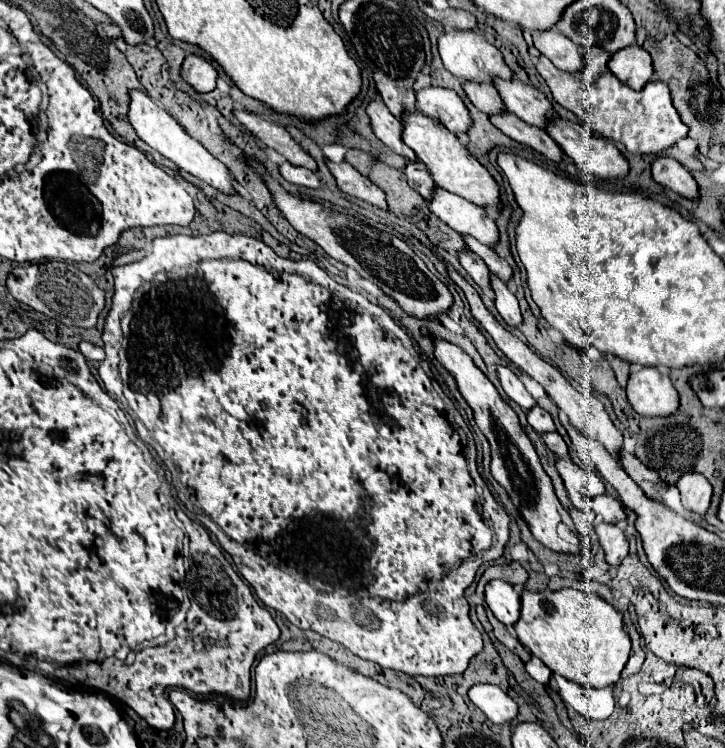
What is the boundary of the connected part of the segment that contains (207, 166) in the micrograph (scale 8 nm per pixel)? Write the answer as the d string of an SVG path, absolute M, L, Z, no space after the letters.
M132 92L130 94L132 102L130 102L130 124L136 128L136 134L154 150L158 150L162 156L166 156L168 160L172 160L178 168L190 172L192 176L208 182L210 186L214 186L216 190L224 192L224 194L236 194L234 190L234 176L232 172L218 162L198 140L194 140L192 136L188 136L184 132L184 128L178 124L176 118L172 118L162 106L158 106L150 96L146 96L144 92Z

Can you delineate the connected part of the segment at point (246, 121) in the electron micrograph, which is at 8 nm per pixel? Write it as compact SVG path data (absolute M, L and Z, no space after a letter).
M234 110L234 116L256 136L260 138L266 146L272 146L274 150L278 150L288 162L296 164L296 166L304 166L304 168L310 168L312 172L318 170L314 158L304 152L300 148L300 144L296 144L292 140L292 136L286 132L286 128L282 126L276 126L276 124L270 124L266 120L262 120L260 116L256 114L250 114L250 112L240 112L240 110Z

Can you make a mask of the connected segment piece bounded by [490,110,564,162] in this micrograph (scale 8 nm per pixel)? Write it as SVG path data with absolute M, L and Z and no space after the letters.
M498 112L498 114L492 114L490 116L490 122L500 128L506 136L510 136L512 140L520 142L520 144L526 144L530 148L534 148L536 152L544 154L548 160L554 160L554 162L560 162L562 160L562 150L560 146L556 146L556 142L542 130L542 128L536 128L532 124L526 124L524 120L520 120L518 116L514 116L512 112Z

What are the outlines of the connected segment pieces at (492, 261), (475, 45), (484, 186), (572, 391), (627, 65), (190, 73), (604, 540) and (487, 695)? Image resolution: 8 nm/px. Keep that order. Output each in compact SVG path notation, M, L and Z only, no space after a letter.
M464 236L464 242L466 242L466 246L468 246L472 252L476 252L476 254L486 262L486 266L490 268L490 272L494 272L496 276L500 276L504 282L510 280L512 268L510 268L508 262L502 260L490 246L478 242L474 236Z
M454 30L454 32L444 32L438 38L438 52L442 56L442 62L448 72L452 72L460 80L476 80L476 82L492 82L492 76L512 76L512 70L506 66L502 54L498 48L488 44L484 36L476 34L474 30Z
M404 112L402 114L402 140L406 146L410 146L416 156L426 164L428 172L432 174L434 182L440 184L440 188L458 194L474 204L480 206L496 206L500 208L500 196L498 196L498 184L492 178L492 174L466 150L466 146L462 146L458 142L458 138L448 132L448 128L444 124L440 124L438 120L430 120L428 116L424 116L422 112Z
M446 264L446 270L448 270L450 278L464 290L464 294L466 294L466 298L468 298L468 304L470 304L470 310L472 310L472 316L474 316L474 318L480 322L480 326L494 338L496 346L508 356L508 360L512 360L520 370L524 370L526 374L530 374L530 376L548 392L548 396L554 400L554 404L568 416L568 420L570 420L576 428L580 428L588 438L600 440L600 442L608 448L608 452L612 452L612 454L616 456L616 448L620 448L620 444L624 444L624 442L622 442L620 430L614 426L614 422L610 420L608 412L604 410L604 404L602 404L594 394L584 396L582 392L578 392L578 390L560 374L560 370L558 370L556 366L552 366L550 362L542 360L528 344L524 344L520 338L516 338L506 326L502 326L502 324L492 316L492 312L484 306L482 298L478 296L478 292L474 290L474 286L472 286L470 282L466 282L466 280L464 280L452 266L448 266L448 264Z
M638 44L626 46L620 52L612 54L608 60L608 68L620 82L628 84L634 90L644 88L644 84L654 76L650 54Z
M190 54L184 60L182 76L192 88L196 88L196 92L206 94L206 92L212 92L216 88L218 70L216 70L216 66L214 66L214 62L210 58Z
M598 522L596 532L598 532L600 544L606 552L608 564L618 566L628 554L628 540L626 540L624 532L616 524L608 524L608 522Z
M476 684L468 696L494 724L512 722L518 716L518 704L496 684Z

